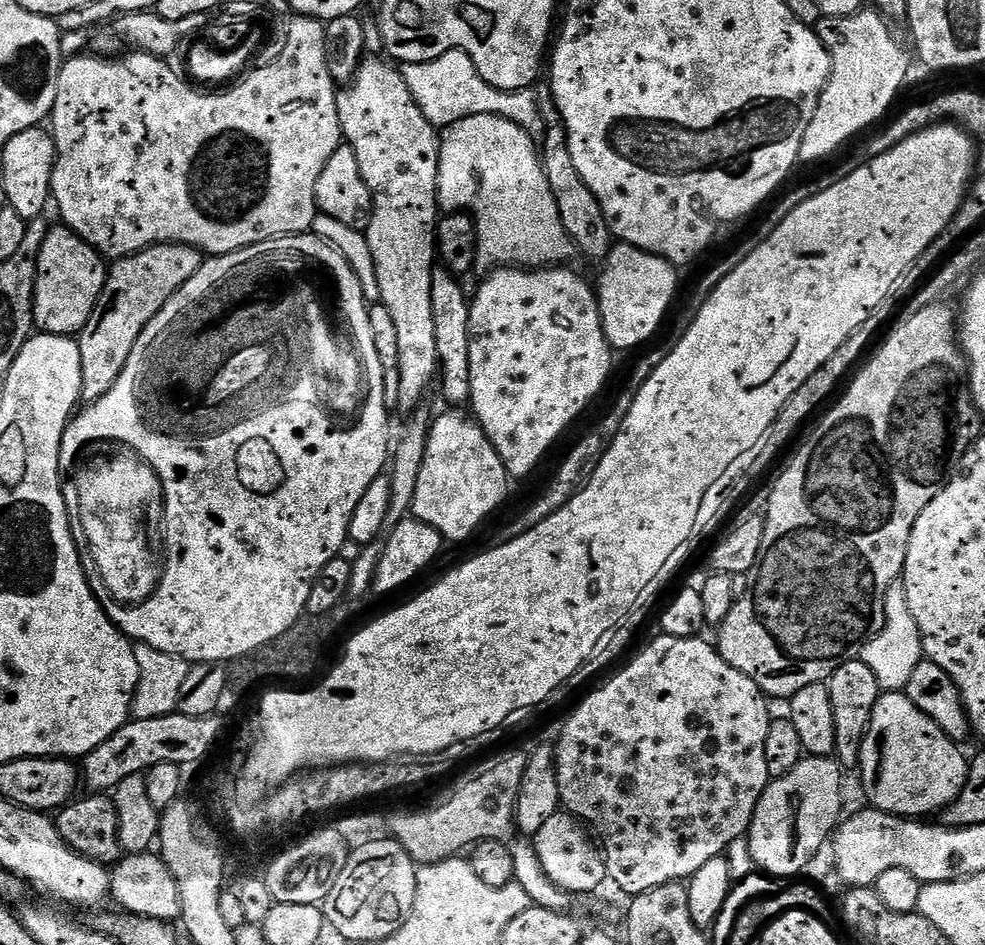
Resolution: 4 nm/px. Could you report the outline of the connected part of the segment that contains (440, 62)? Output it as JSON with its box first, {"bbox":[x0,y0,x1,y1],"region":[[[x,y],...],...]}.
{"bbox":[402,48,546,140],"region":[[[451,48],[430,62],[405,64],[402,71],[403,80],[422,114],[437,128],[448,127],[462,118],[473,117],[474,114],[496,114],[522,126],[533,140],[543,139],[546,126],[545,119],[542,118],[539,91],[535,87],[514,92],[498,91],[485,82],[472,59],[462,50]]]}

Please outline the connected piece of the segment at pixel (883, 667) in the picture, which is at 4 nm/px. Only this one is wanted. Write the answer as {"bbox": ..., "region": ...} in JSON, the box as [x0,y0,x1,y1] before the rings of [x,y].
{"bbox":[858,583,925,692],"region":[[[894,583],[890,590],[886,590],[884,609],[886,618],[882,630],[869,644],[864,645],[858,658],[870,666],[874,678],[878,678],[881,692],[902,692],[907,689],[914,669],[925,659],[918,622],[914,622],[914,614],[910,614],[910,602],[906,602],[903,583]]]}

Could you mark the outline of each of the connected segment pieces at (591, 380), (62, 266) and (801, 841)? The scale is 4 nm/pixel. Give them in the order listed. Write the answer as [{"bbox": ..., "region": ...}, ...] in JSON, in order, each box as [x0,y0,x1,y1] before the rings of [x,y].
[{"bbox":[470,266,614,477],"region":[[[500,266],[493,276],[488,276],[480,284],[480,289],[470,296],[470,412],[477,424],[486,434],[486,438],[502,458],[509,477],[528,476],[540,464],[540,459],[552,448],[552,443],[583,414],[588,403],[599,394],[612,372],[612,355],[614,349],[608,343],[602,318],[600,303],[596,301],[593,285],[587,284],[568,266],[545,266],[539,270],[525,270],[519,266]]]},{"bbox":[32,226,109,337],"region":[[[63,226],[49,227],[46,242],[38,254],[32,318],[41,333],[75,337],[90,322],[94,306],[104,289],[109,265],[78,234]]]},{"bbox":[746,756,842,878],"region":[[[808,756],[800,760],[790,774],[772,780],[768,789],[762,794],[754,810],[752,825],[748,827],[746,841],[748,852],[761,873],[777,878],[796,878],[800,872],[820,852],[820,847],[829,843],[841,823],[840,816],[840,775],[842,769],[835,759],[826,756]]]}]

